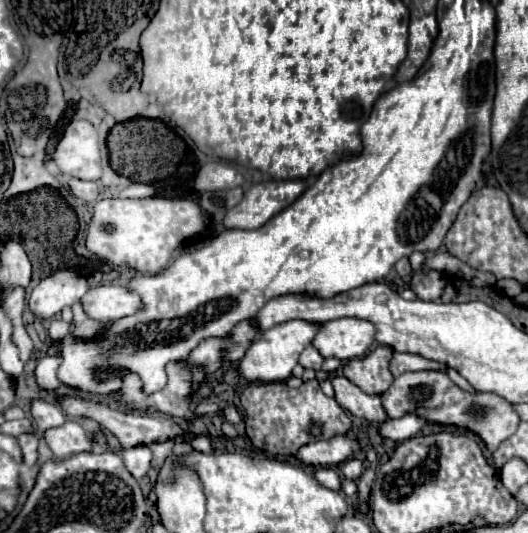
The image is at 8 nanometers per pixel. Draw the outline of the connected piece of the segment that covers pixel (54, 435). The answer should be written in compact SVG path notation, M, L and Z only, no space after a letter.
M67 421L61 427L49 429L45 433L45 441L57 459L63 459L81 451L91 451L93 447L93 439L85 433L85 429L77 421Z

